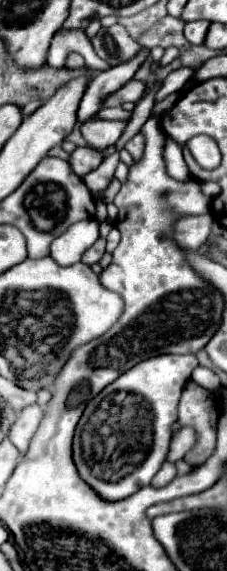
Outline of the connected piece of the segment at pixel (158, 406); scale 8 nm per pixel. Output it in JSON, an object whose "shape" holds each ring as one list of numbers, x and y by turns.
{"shape":[[158,355,138,363,132,371,120,375,114,383,104,387,84,409,74,435,74,463,80,477,106,501,124,499,138,489,150,485,160,465,166,461,172,425,178,417,178,401,184,383,190,379,192,369,198,365,196,355]]}

